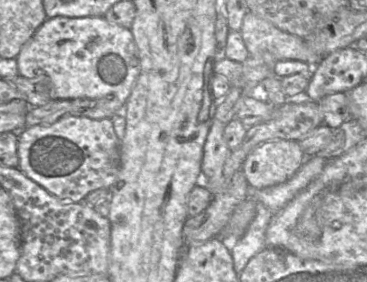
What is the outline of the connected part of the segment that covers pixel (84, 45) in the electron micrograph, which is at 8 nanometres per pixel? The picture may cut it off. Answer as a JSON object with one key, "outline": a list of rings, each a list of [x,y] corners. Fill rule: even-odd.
{"outline":[[[56,16],[53,18],[47,18],[43,24],[35,31],[32,37],[22,46],[18,56],[16,57],[18,73],[30,80],[48,80],[52,84],[51,99],[61,100],[61,99],[100,99],[105,98],[107,101],[104,102],[105,107],[109,109],[114,114],[123,113],[124,105],[131,93],[131,90],[135,84],[135,81],[139,75],[139,58],[137,47],[129,28],[119,26],[108,22],[104,17],[64,17]]]}

